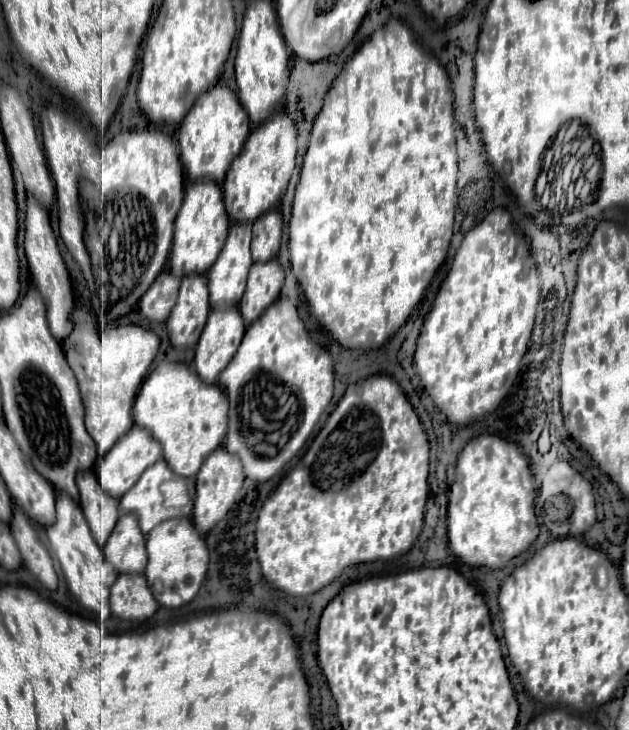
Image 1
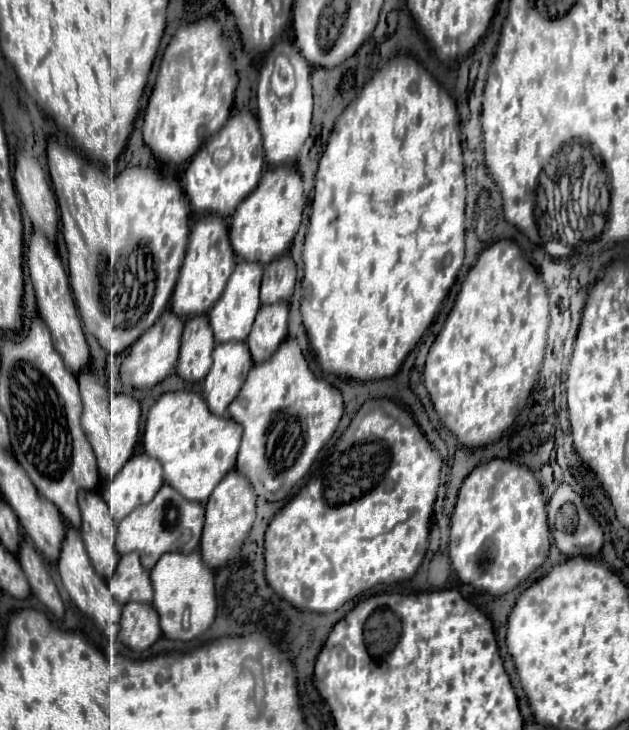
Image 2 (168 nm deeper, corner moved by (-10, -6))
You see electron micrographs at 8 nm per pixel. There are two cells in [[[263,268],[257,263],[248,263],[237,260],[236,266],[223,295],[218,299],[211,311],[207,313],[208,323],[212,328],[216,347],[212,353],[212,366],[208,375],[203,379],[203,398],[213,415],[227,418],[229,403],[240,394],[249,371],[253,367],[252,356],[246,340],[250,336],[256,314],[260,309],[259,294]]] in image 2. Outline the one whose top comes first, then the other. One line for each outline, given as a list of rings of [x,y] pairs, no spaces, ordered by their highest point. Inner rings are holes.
[[[237,260],[234,271],[230,275],[230,279],[228,279],[228,284],[224,288],[223,295],[218,299],[211,311],[207,313],[208,323],[210,323],[210,328],[212,328],[216,344],[246,342],[261,306],[259,294],[262,277],[263,268],[257,266],[257,263]]]
[[[246,342],[218,343],[212,353],[212,366],[203,379],[203,398],[213,415],[227,418],[229,403],[240,394],[249,371],[253,367],[252,356]]]

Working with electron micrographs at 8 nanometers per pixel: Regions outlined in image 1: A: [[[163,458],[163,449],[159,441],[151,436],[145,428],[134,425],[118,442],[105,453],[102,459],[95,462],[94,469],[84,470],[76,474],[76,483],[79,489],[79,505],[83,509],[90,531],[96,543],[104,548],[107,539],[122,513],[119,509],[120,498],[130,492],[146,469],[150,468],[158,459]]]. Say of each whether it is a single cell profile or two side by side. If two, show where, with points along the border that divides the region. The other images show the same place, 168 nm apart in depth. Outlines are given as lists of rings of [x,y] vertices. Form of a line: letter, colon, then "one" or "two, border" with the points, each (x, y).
A: two, border (94, 469), (94, 476), (97, 479), (98, 485), (108, 495), (119, 499)

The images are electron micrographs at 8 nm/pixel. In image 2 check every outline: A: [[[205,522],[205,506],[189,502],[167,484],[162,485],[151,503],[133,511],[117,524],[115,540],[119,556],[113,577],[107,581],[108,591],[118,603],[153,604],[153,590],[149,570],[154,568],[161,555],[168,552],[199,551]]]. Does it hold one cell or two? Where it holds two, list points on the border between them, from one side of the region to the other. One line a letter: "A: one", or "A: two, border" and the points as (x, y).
A: two, border (119, 556), (134, 551), (139, 556), (139, 561), (148, 570)

